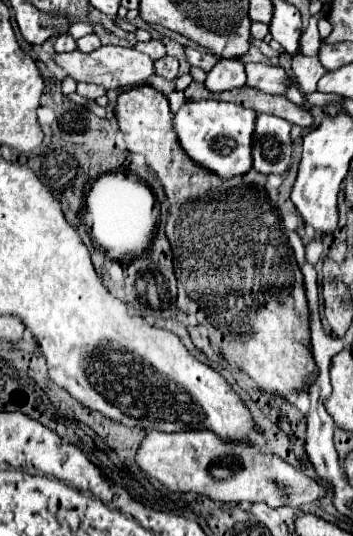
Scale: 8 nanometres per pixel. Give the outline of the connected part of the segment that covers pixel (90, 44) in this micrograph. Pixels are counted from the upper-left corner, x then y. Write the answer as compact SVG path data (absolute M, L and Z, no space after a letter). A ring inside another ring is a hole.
M94 33L78 39L78 49L80 49L82 53L92 53L92 51L98 49L98 47L100 47L100 39L98 39L98 35L94 35Z

